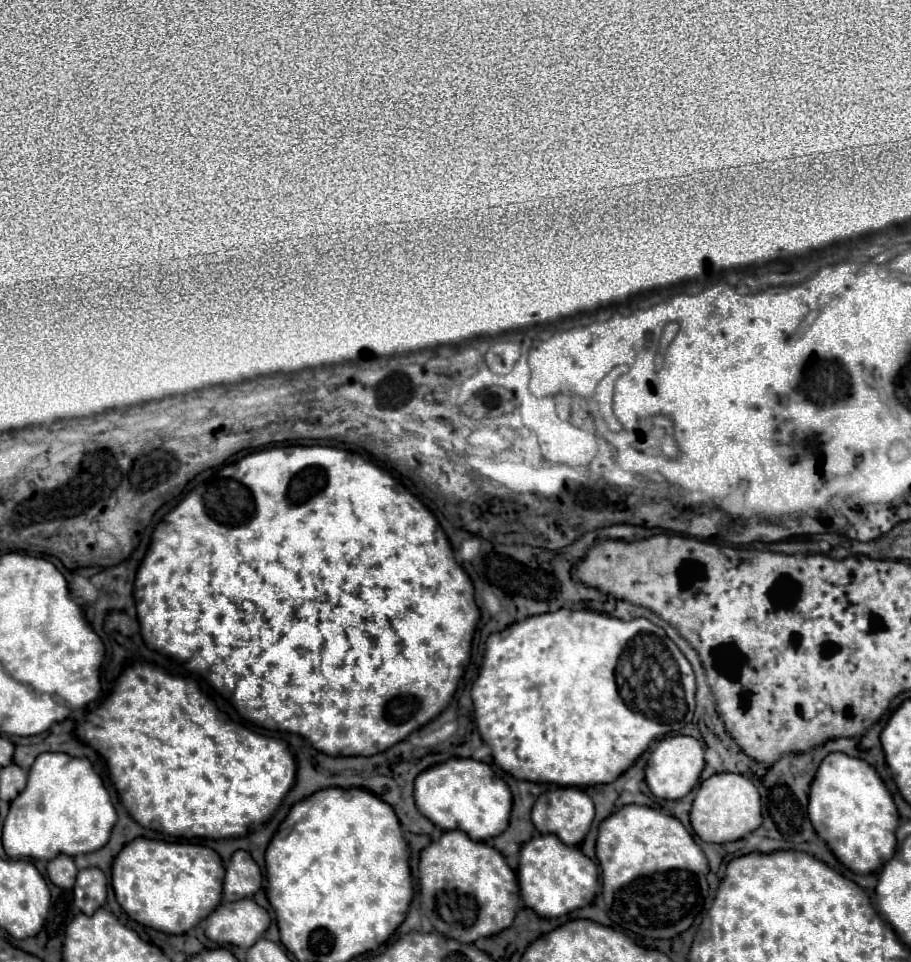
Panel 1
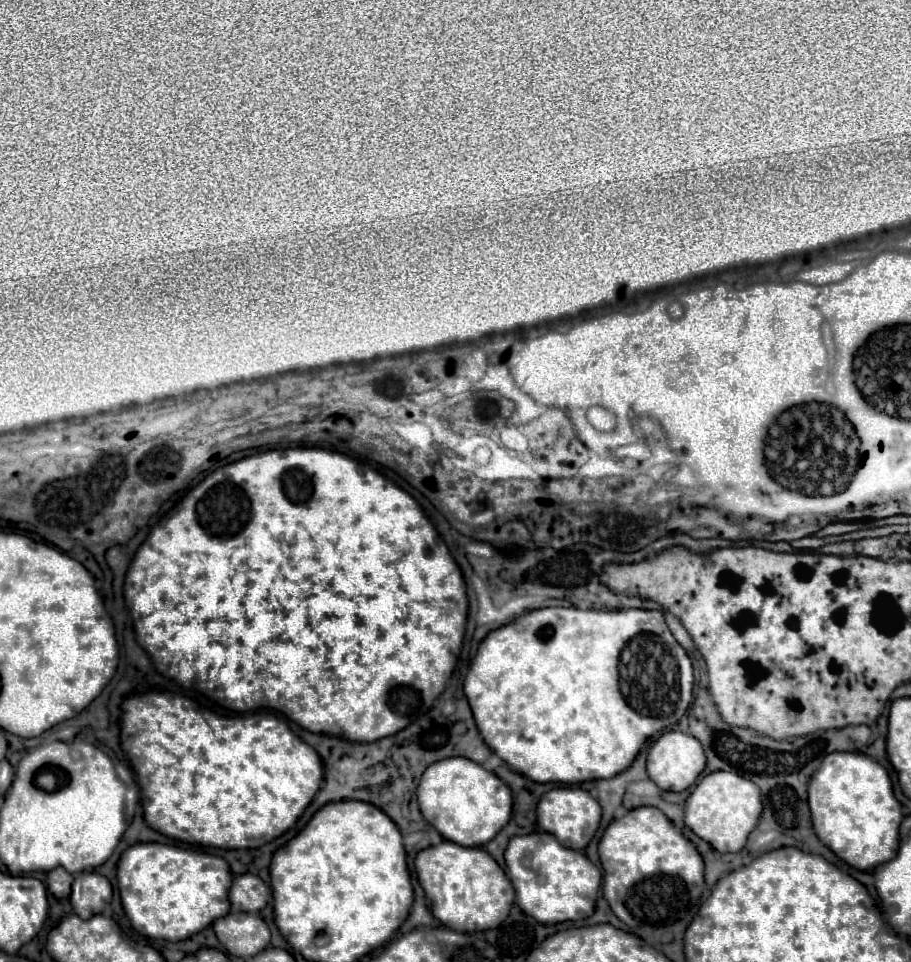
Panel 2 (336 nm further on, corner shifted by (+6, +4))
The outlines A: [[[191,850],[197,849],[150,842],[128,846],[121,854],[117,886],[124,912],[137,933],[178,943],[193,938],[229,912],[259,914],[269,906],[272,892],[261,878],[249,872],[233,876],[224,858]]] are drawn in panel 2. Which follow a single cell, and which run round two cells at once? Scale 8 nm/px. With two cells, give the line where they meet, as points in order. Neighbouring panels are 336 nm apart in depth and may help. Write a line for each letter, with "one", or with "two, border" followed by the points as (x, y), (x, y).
A: two, border (233, 876), (227, 891), (230, 911)

